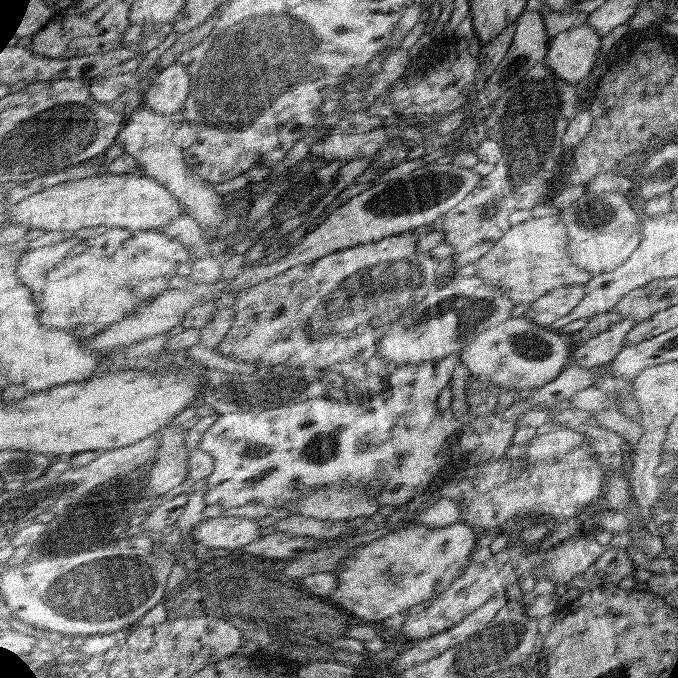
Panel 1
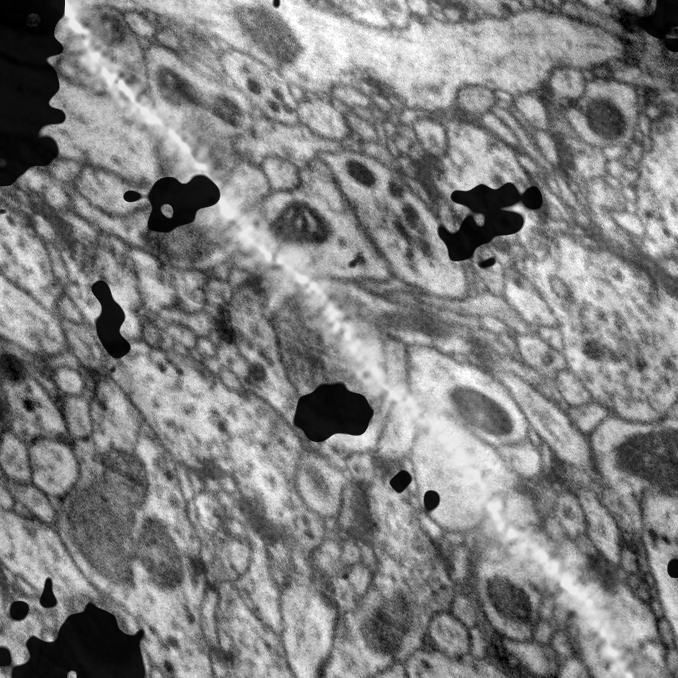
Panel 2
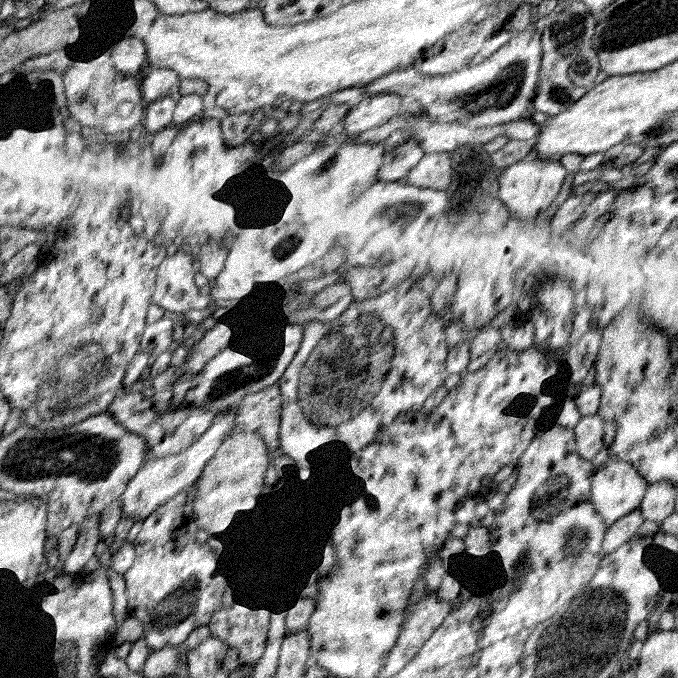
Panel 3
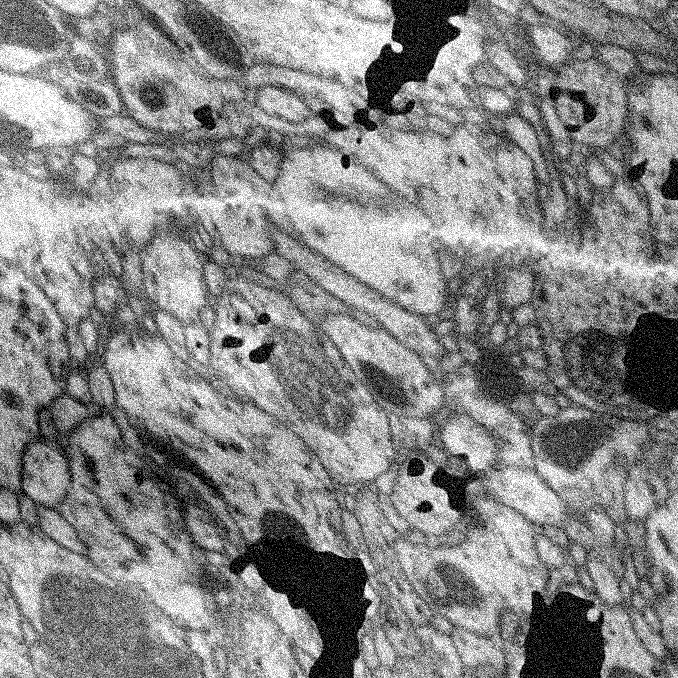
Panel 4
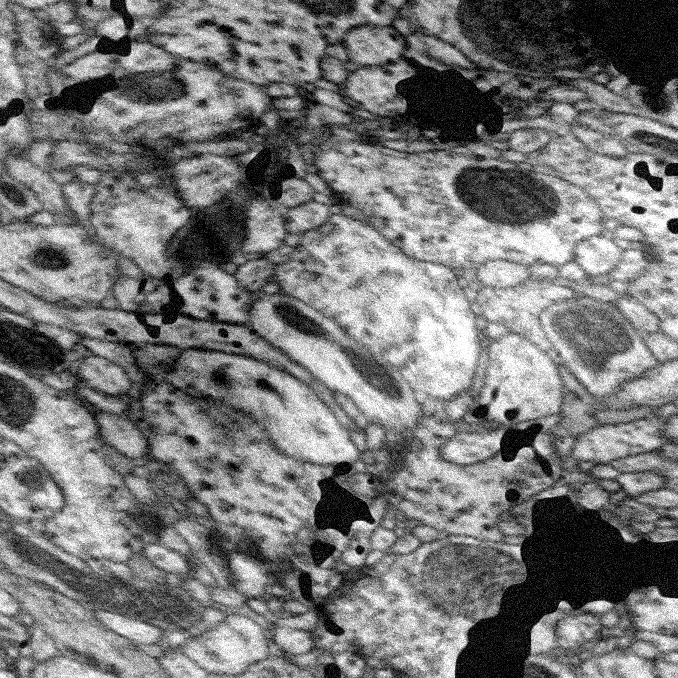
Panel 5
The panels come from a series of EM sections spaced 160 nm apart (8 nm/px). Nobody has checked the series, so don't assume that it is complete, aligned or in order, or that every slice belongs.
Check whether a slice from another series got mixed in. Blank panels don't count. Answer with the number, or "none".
none

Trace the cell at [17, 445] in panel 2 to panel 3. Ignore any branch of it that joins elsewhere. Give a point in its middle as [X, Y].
[659, 502]

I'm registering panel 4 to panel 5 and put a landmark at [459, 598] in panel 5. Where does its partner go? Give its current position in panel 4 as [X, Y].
[618, 350]

